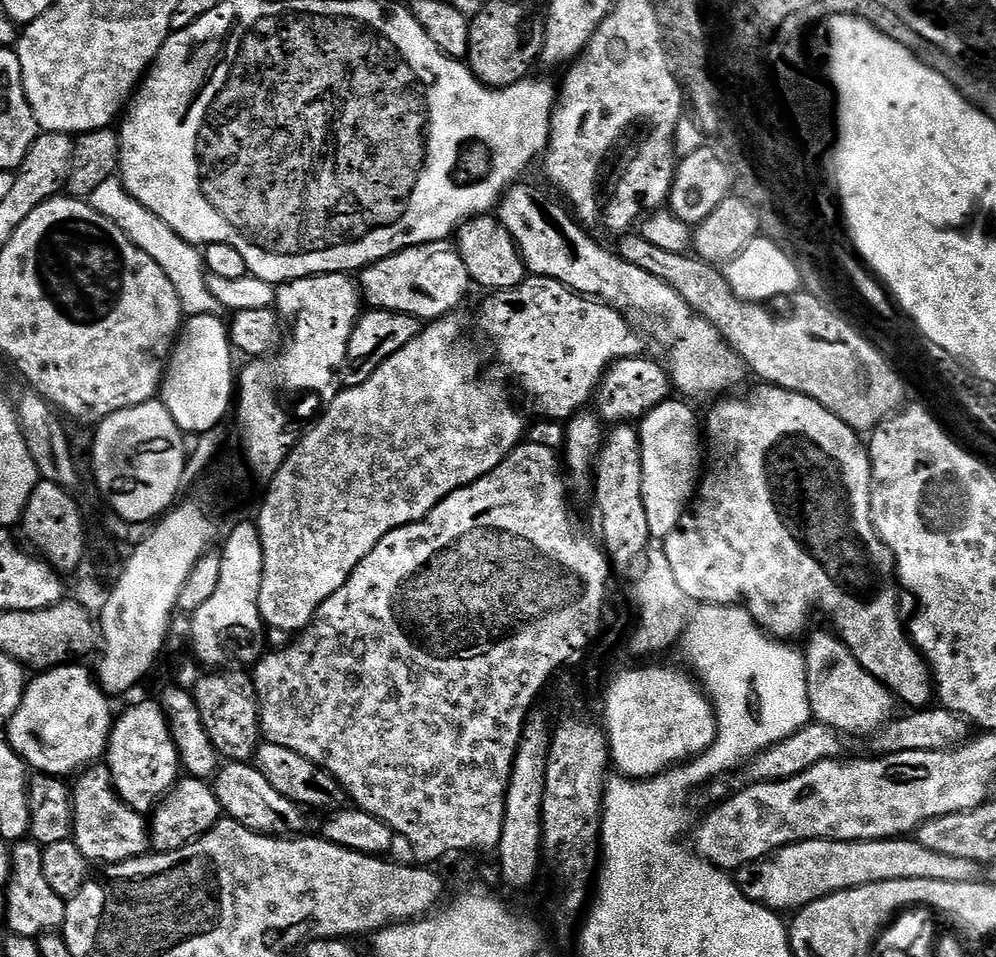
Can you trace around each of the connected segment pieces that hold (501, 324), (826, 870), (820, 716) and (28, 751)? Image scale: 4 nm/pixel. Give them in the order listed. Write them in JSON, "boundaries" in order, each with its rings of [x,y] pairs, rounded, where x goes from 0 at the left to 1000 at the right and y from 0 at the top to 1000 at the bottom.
{"boundaries":[[[[530,286],[520,299],[506,305],[495,304],[487,309],[490,310],[482,322],[478,339],[483,349],[494,358],[499,378],[518,396],[530,421],[529,429],[534,429],[538,435],[563,441],[573,439],[589,423],[586,422],[589,418],[591,421],[595,417],[614,379],[644,371],[645,351],[633,338],[632,331],[601,312],[583,309],[556,290]]],[[[901,876],[898,878],[806,878],[788,886],[782,886],[766,899],[758,899],[749,905],[738,908],[739,925],[753,938],[753,943],[761,943],[780,955],[798,955],[813,943],[821,943],[826,936],[832,936],[845,930],[853,930],[861,926],[869,926],[878,922],[894,922],[900,918],[937,920],[938,922],[970,922],[980,920],[981,904],[970,897],[953,897],[950,892],[938,892],[938,888],[930,888],[918,876]]],[[[831,660],[817,661],[811,674],[805,677],[815,752],[847,771],[874,770],[897,751],[898,728],[861,693],[842,664]]],[[[67,692],[59,697],[49,698],[27,712],[24,728],[6,758],[8,778],[23,792],[29,804],[45,807],[47,811],[71,812],[81,805],[95,799],[105,789],[108,767],[114,755],[114,743],[109,724],[94,710],[94,702],[83,698],[80,692]]]]}

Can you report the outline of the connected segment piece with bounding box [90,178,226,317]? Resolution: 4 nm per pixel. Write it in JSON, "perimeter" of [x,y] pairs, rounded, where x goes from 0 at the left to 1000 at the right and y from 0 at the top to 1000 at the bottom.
{"perimeter":[[[119,186],[102,190],[102,194],[94,199],[90,212],[94,219],[98,219],[98,224],[114,231],[129,246],[131,253],[139,257],[139,261],[147,261],[147,265],[151,265],[151,270],[155,270],[155,274],[159,274],[159,278],[167,282],[167,290],[171,290],[171,295],[175,295],[175,303],[179,303],[181,325],[186,331],[226,329],[227,323],[223,316],[219,316],[219,311],[211,307],[210,285],[206,281],[202,260],[175,245],[175,240],[171,240],[171,236],[167,236],[167,232],[163,232],[159,224],[147,219],[143,211],[139,211],[130,203]]]}

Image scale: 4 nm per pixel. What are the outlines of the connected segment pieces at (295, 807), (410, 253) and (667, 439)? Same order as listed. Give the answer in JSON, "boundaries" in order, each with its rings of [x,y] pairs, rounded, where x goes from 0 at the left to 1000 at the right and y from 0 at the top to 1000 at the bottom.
{"boundaries":[[[[230,795],[217,808],[214,817],[216,832],[221,838],[222,847],[232,857],[237,857],[265,873],[302,873],[308,868],[306,847],[296,838],[291,838],[261,809],[256,799],[246,795]]],[[[437,251],[406,259],[403,263],[384,270],[379,276],[370,276],[359,288],[363,313],[370,323],[388,326],[403,326],[417,330],[419,335],[433,336],[449,330],[454,321],[472,302],[468,274],[464,274],[457,254]]],[[[672,416],[647,434],[641,443],[645,474],[645,529],[649,531],[653,558],[659,566],[667,565],[683,551],[685,537],[691,532],[705,496],[705,443],[699,440],[699,431],[691,422],[694,421],[683,416]]]]}

